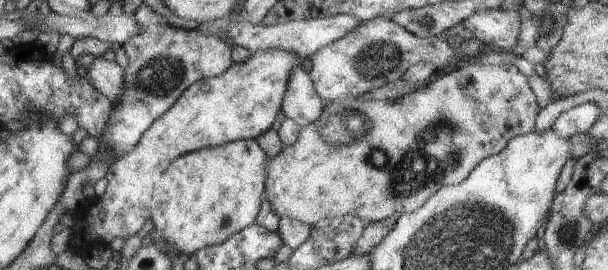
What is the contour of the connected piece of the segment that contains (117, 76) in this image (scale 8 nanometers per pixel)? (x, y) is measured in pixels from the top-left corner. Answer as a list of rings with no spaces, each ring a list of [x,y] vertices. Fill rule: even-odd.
[[[102,57],[94,58],[92,65],[85,72],[89,83],[114,106],[123,92],[123,71],[116,62],[107,62]]]

